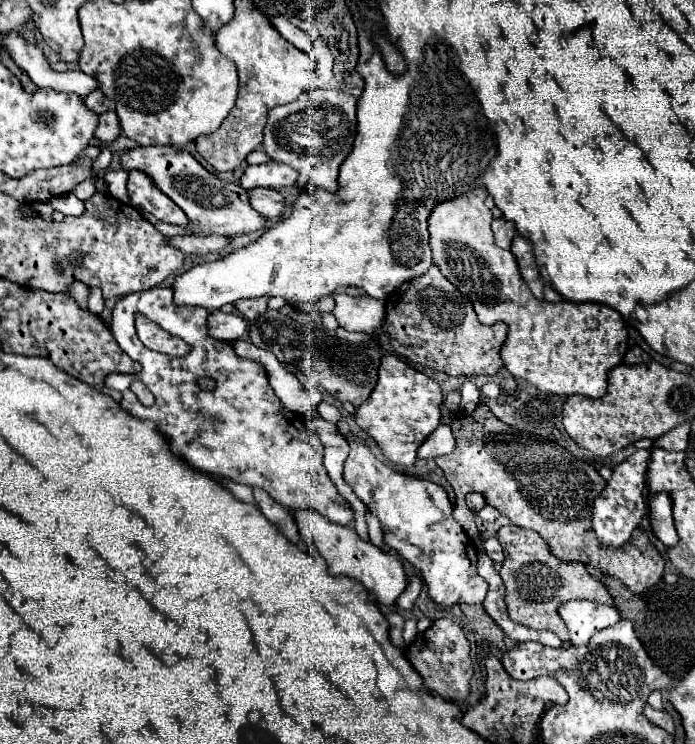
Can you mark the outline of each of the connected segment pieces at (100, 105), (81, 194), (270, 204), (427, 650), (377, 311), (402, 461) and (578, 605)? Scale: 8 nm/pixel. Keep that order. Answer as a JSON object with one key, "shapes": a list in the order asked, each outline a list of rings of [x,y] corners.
{"shapes":[[[[95,90],[93,94],[89,94],[89,98],[85,98],[85,104],[89,110],[93,110],[95,114],[103,114],[107,110],[115,110],[113,108],[113,100],[105,98],[105,94],[101,94],[101,90]]],[[[85,180],[85,182],[81,182],[79,186],[73,188],[73,194],[75,194],[77,198],[91,198],[95,192],[97,192],[97,190],[95,190],[93,180]]],[[[253,188],[253,190],[249,190],[249,202],[265,218],[279,218],[285,212],[283,196],[277,190],[271,190],[271,188]]],[[[441,618],[441,620],[435,620],[429,630],[417,634],[413,646],[407,648],[405,656],[413,664],[413,668],[421,674],[421,678],[425,680],[425,686],[431,692],[439,694],[445,700],[457,702],[469,696],[469,680],[473,676],[469,650],[471,650],[469,640],[465,638],[461,626],[449,618]]],[[[339,292],[333,294],[333,300],[335,300],[333,314],[339,326],[343,326],[345,330],[373,334],[377,326],[381,326],[381,318],[385,316],[383,300],[369,298],[367,294],[353,298]]],[[[387,354],[381,360],[377,386],[373,388],[371,396],[361,406],[357,406],[355,422],[377,442],[387,460],[399,468],[413,468],[419,446],[439,426],[441,404],[443,394],[433,378],[417,372],[401,358]]],[[[577,600],[565,602],[565,606],[561,606],[561,618],[569,628],[571,646],[585,646],[593,632],[617,624],[621,620],[621,614],[615,606]]]]}

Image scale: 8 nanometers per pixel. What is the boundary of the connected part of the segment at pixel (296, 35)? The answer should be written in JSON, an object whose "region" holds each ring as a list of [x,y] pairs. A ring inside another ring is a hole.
{"region":[[[271,16],[269,22],[271,22],[273,28],[275,28],[287,42],[291,42],[293,46],[297,46],[297,48],[301,48],[301,50],[305,50],[305,52],[311,50],[313,38],[311,38],[309,34],[305,34],[301,28],[293,26],[287,18],[283,18],[283,16]]]}

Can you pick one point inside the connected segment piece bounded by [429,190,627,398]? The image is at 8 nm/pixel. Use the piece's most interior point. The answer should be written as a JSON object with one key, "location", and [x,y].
{"location":[564,348]}

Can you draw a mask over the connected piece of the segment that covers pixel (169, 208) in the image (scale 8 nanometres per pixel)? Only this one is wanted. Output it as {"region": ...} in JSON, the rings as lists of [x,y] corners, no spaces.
{"region":[[[129,172],[127,190],[129,190],[129,204],[133,208],[145,210],[153,214],[157,220],[189,230],[189,218],[185,218],[179,206],[169,202],[169,198],[165,198],[165,194],[161,194],[161,190],[157,190],[157,186],[153,186],[149,178],[145,178],[145,174]]]}

